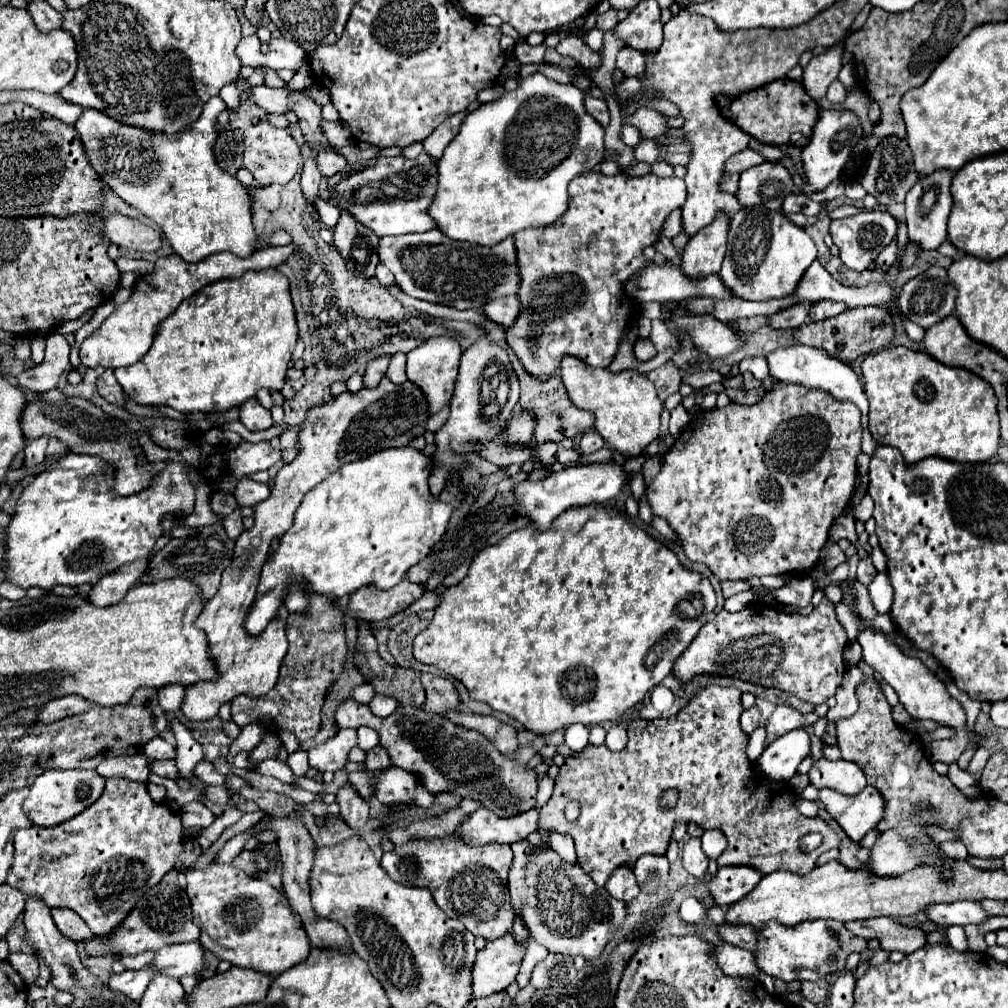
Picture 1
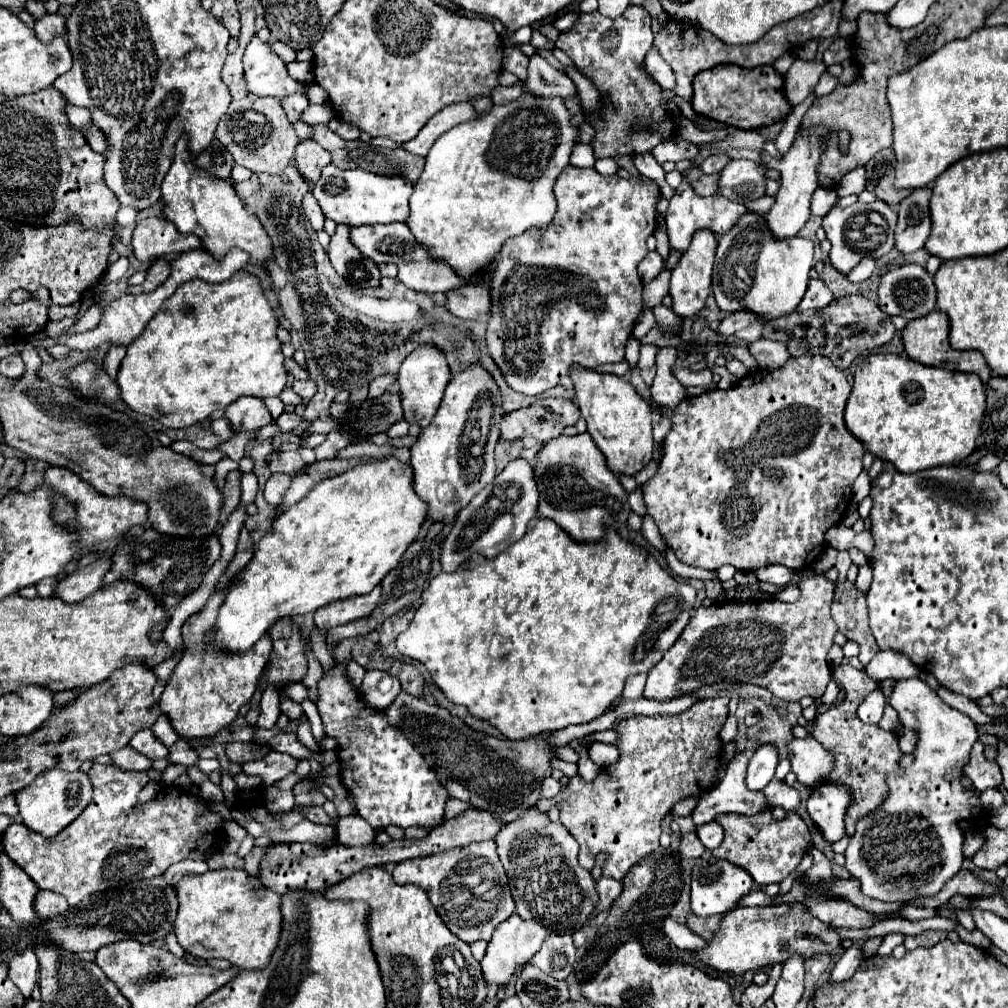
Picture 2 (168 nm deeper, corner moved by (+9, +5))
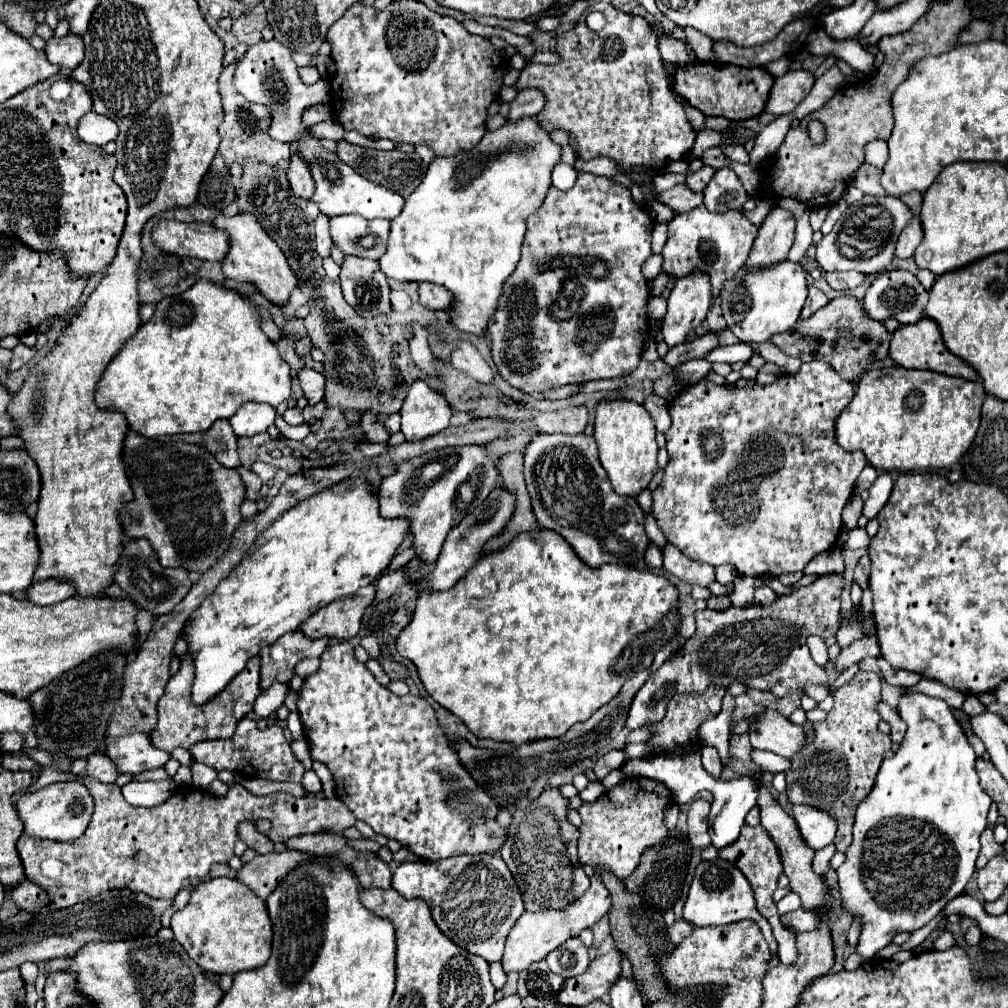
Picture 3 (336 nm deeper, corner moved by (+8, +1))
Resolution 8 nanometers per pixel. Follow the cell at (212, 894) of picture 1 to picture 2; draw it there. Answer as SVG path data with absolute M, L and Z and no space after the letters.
M219 869L207 871L203 875L185 875L175 887L179 897L179 913L175 919L175 933L179 945L201 959L227 959L231 965L239 969L263 969L269 965L275 947L279 945L283 931L283 913L281 913L281 897L265 889L259 877L251 877L247 871L235 869Z

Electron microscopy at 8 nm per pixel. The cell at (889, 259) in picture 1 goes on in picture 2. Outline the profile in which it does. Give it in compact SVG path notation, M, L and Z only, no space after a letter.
M867 257L865 261L859 261L859 265L855 265L855 269L853 269L847 277L849 277L851 281L855 281L855 283L861 283L861 281L865 281L865 279L871 277L871 273L873 273L873 269L875 269L875 263L877 263L877 259Z

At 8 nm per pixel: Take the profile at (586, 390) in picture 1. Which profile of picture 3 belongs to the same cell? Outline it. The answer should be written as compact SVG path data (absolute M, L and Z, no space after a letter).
M602 401L596 407L594 421L594 439L598 443L600 461L612 481L612 487L618 495L638 497L642 489L648 487L652 477L658 471L658 445L656 445L656 429L650 419L650 413L634 403L634 401Z

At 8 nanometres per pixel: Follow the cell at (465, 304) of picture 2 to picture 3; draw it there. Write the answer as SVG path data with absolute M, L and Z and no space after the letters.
M418 283L418 295L420 295L420 303L428 309L448 309L448 291L440 285L434 283Z

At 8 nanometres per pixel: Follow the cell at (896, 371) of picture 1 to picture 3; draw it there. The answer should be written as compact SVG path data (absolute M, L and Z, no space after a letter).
M904 367L872 369L862 375L854 399L838 415L836 441L844 449L864 451L868 463L878 471L944 469L954 465L972 445L984 397L980 381Z

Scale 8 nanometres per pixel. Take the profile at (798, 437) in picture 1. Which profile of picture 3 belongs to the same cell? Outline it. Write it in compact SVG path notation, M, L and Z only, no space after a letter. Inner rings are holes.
M812 361L812 363L804 363L802 369L794 375L780 375L772 385L754 385L754 387L726 387L726 385L716 385L708 379L702 379L694 385L686 385L676 397L674 401L668 405L670 417L672 417L672 425L666 431L666 449L670 455L670 461L666 465L664 471L664 479L660 483L660 487L652 493L654 497L654 505L652 505L652 515L658 521L658 527L666 533L668 541L672 545L676 545L684 555L688 555L690 559L702 561L702 563L710 563L714 567L722 565L722 563L730 563L740 575L748 575L748 577L760 577L760 575L770 575L770 577L778 577L784 573L796 573L800 569L806 567L806 563L816 557L818 553L824 553L828 549L834 547L838 533L842 529L842 509L848 503L854 483L860 475L860 471L866 465L866 457L860 451L846 451L840 445L836 445L836 437L834 437L834 419L840 415L840 411L852 401L854 397L854 389L848 381L844 381L828 363L824 361ZM756 445L766 445L762 447L762 455L756 455L754 451L760 449ZM754 459L766 459L760 463L760 467L754 467Z

